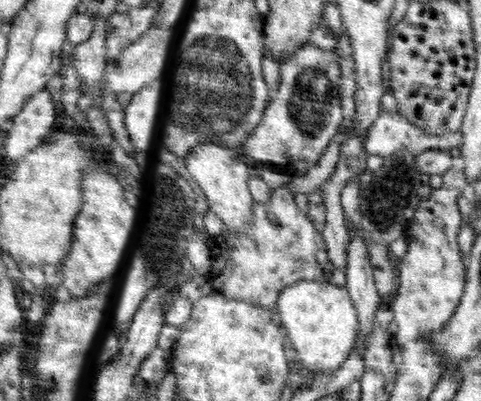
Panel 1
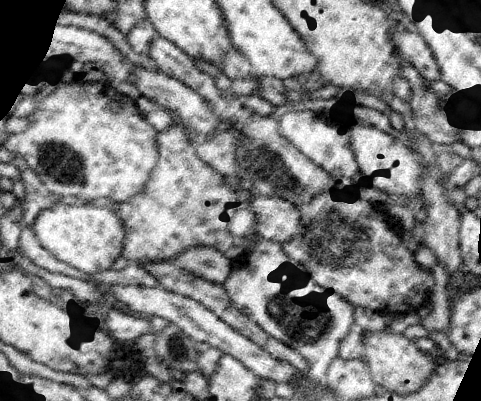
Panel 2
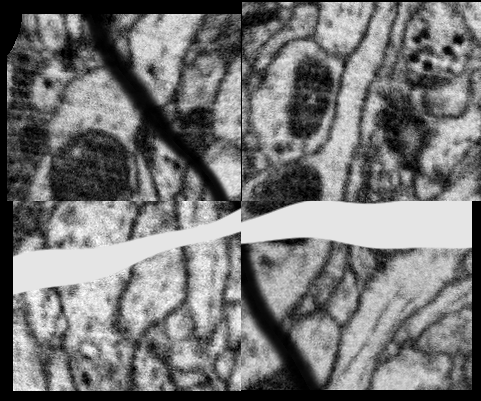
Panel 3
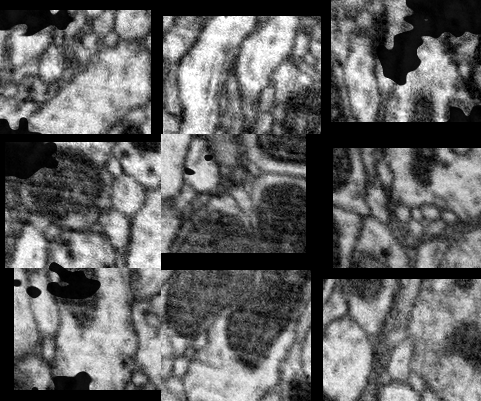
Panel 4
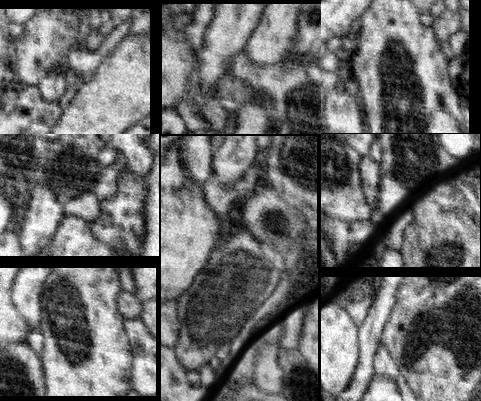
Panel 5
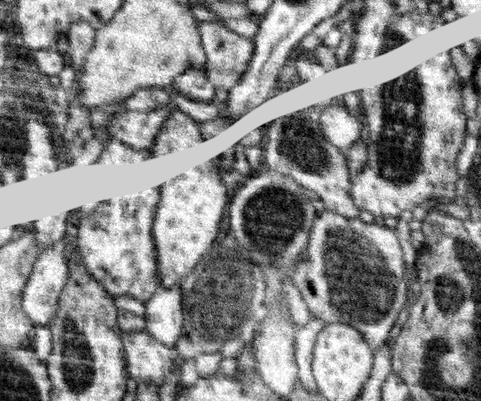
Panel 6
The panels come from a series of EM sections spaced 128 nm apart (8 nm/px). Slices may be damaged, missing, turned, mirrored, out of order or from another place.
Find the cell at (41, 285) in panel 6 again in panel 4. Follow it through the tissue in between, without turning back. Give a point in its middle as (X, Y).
(48, 316)

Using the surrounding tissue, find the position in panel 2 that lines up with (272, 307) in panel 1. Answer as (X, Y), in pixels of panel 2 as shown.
(121, 198)

